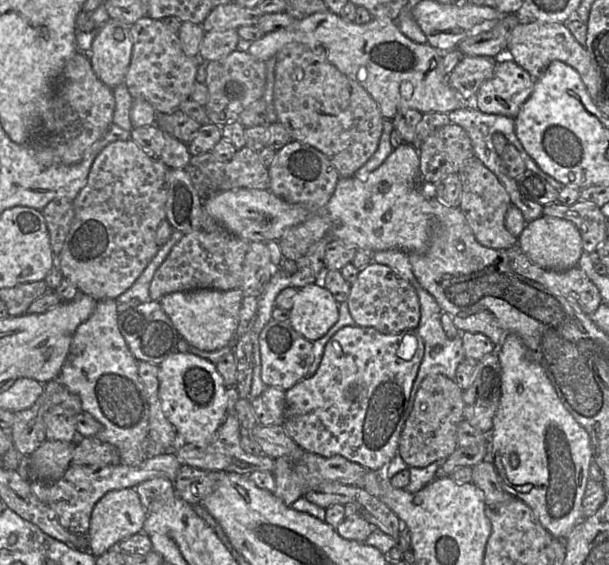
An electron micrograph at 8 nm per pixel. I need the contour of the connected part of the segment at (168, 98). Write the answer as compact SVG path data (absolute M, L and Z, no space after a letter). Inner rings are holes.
M148 16L130 26L133 49L124 83L133 99L148 101L157 113L170 114L190 98L198 68L198 57L185 55L178 33L168 29L159 19Z

